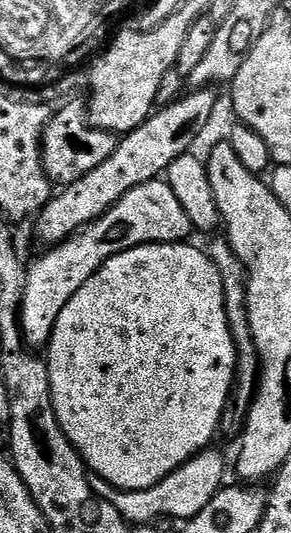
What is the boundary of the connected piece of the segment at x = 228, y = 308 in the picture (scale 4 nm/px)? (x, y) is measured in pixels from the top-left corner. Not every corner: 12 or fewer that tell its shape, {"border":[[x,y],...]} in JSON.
{"border":[[225,235],[205,245],[224,282],[236,346],[221,435],[241,437],[260,365],[244,262]]}

